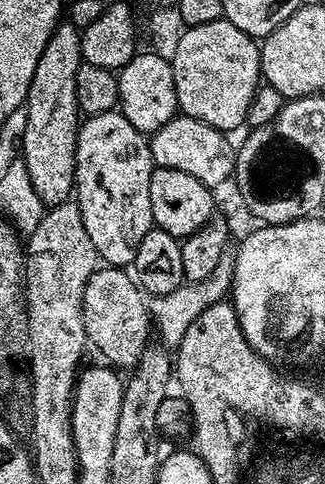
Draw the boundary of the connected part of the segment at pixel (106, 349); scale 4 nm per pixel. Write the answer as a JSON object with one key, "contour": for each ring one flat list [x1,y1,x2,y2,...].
{"contour":[[100,265,85,284,83,316,88,343,104,354,115,368,134,368,148,349,147,337,153,334,153,318,147,315,144,291,126,269]]}

